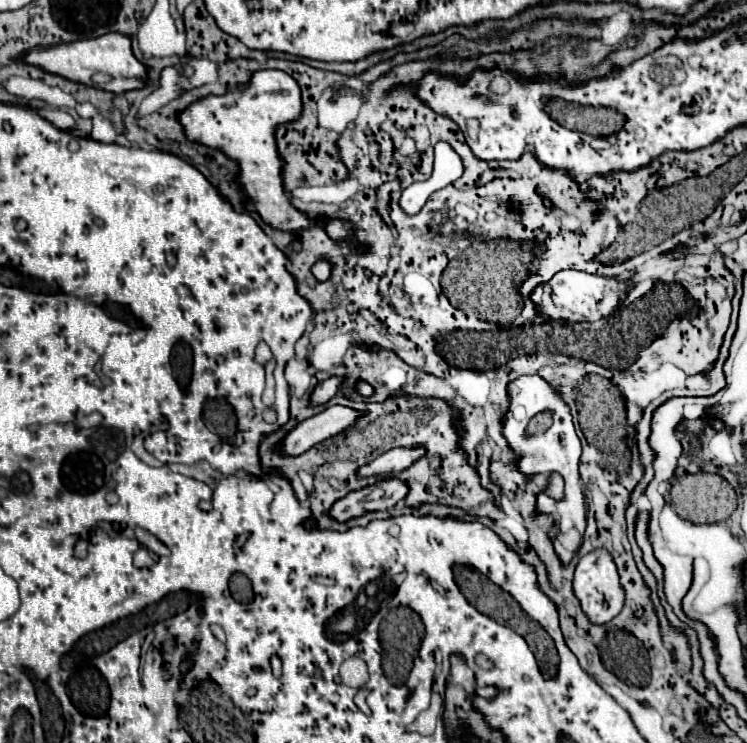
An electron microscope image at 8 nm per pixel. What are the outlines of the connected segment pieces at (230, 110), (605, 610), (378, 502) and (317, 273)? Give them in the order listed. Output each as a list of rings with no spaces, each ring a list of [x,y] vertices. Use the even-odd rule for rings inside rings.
[[[263,70],[255,72],[245,88],[235,88],[223,96],[207,96],[193,102],[183,110],[183,114],[179,114],[179,122],[183,122],[183,130],[187,130],[187,138],[191,138],[191,142],[203,142],[203,146],[223,150],[227,158],[235,158],[235,162],[239,162],[239,178],[235,178],[235,182],[247,194],[247,212],[257,212],[271,228],[299,230],[313,222],[295,210],[285,196],[279,176],[283,164],[275,146],[277,124],[297,120],[299,116],[301,90],[297,82],[281,70]]]
[[[593,550],[579,560],[579,564],[575,568],[575,578],[573,578],[573,592],[575,592],[577,600],[581,602],[583,614],[595,626],[603,626],[603,624],[611,622],[621,612],[623,588],[619,586],[615,562],[611,560],[611,556],[605,550]]]
[[[385,478],[373,486],[365,486],[361,490],[349,492],[345,498],[337,500],[331,506],[329,516],[337,522],[347,522],[347,520],[363,516],[367,512],[385,510],[385,508],[397,504],[399,500],[403,500],[405,494],[407,494],[407,488],[401,480]]]
[[[317,262],[317,264],[311,268],[311,274],[315,276],[317,282],[325,282],[325,280],[331,276],[331,264],[329,264],[329,262]]]

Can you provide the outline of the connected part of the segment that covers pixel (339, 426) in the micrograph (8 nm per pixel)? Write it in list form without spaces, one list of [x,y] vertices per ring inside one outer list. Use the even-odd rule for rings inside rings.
[[[329,406],[323,412],[297,424],[297,428],[293,428],[279,442],[277,452],[281,456],[299,456],[299,454],[307,452],[311,446],[349,428],[357,420],[359,414],[361,412],[345,408],[345,406]]]

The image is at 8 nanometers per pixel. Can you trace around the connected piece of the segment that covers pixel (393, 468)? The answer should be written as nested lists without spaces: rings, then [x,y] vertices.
[[[395,448],[389,450],[381,456],[377,456],[375,460],[363,464],[357,468],[355,476],[357,478],[365,478],[365,476],[389,476],[389,474],[397,474],[401,470],[405,470],[407,466],[411,466],[413,460],[421,458],[425,454],[423,448],[415,448],[415,450],[405,450],[405,448]]]

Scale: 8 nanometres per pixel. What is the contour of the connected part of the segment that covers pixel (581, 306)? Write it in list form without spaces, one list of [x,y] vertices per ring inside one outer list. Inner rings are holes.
[[[561,270],[557,272],[549,282],[543,282],[535,286],[531,292],[531,302],[537,308],[539,316],[545,320],[569,320],[569,322],[595,322],[605,316],[609,316],[617,304],[625,298],[631,286],[625,286],[623,282],[617,282],[613,278],[603,278],[603,276],[593,276],[577,270]]]

